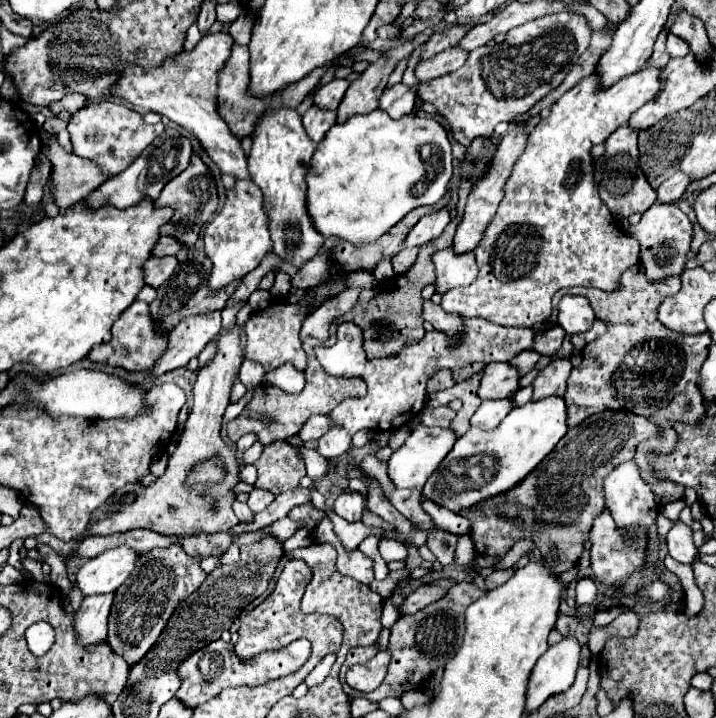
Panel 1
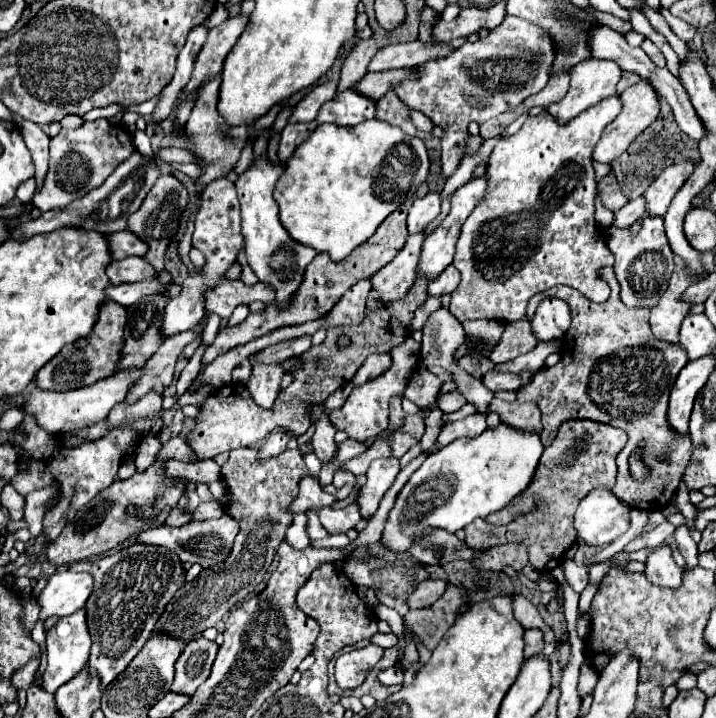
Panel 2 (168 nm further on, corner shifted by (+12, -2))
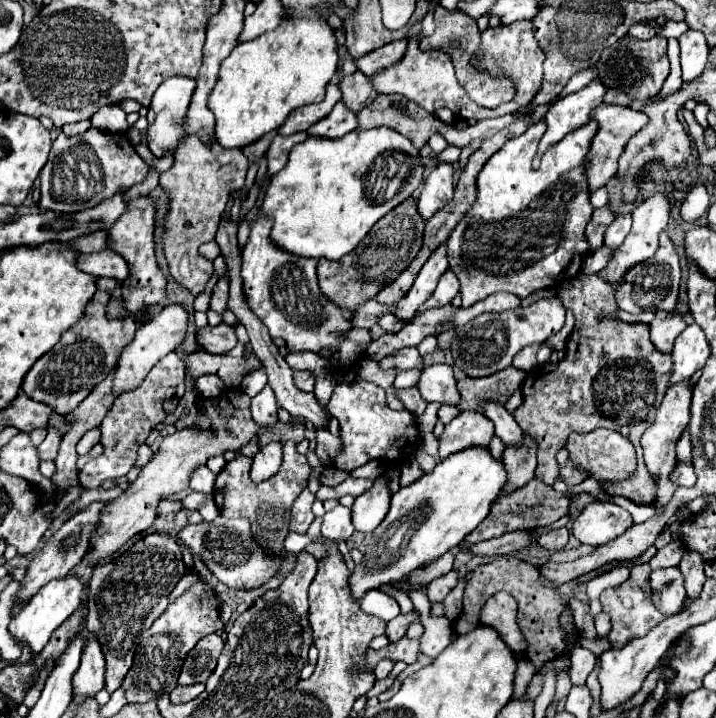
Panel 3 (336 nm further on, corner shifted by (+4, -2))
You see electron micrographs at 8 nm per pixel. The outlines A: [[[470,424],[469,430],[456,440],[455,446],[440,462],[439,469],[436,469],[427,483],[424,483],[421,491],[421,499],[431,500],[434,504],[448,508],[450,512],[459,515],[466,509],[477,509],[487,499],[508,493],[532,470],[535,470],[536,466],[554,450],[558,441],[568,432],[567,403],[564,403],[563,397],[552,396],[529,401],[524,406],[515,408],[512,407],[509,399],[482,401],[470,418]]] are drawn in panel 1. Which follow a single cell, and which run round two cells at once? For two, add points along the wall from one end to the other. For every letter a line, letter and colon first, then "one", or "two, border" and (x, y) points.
A: two, border (512, 407), (493, 429), (484, 430), (477, 426), (471, 427)

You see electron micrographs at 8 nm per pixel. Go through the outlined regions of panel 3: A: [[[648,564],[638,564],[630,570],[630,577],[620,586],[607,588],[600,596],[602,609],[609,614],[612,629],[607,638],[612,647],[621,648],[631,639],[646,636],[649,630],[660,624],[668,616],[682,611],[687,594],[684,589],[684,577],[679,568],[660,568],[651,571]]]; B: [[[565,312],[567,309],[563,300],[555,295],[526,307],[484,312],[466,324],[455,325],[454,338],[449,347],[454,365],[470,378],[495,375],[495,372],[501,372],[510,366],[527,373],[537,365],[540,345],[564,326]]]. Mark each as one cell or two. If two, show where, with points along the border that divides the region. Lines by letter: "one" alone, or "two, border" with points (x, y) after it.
A: two, border (651, 571), (649, 573), (651, 603), (666, 617)
B: two, border (539, 345), (531, 344), (522, 347), (515, 354), (511, 365)

